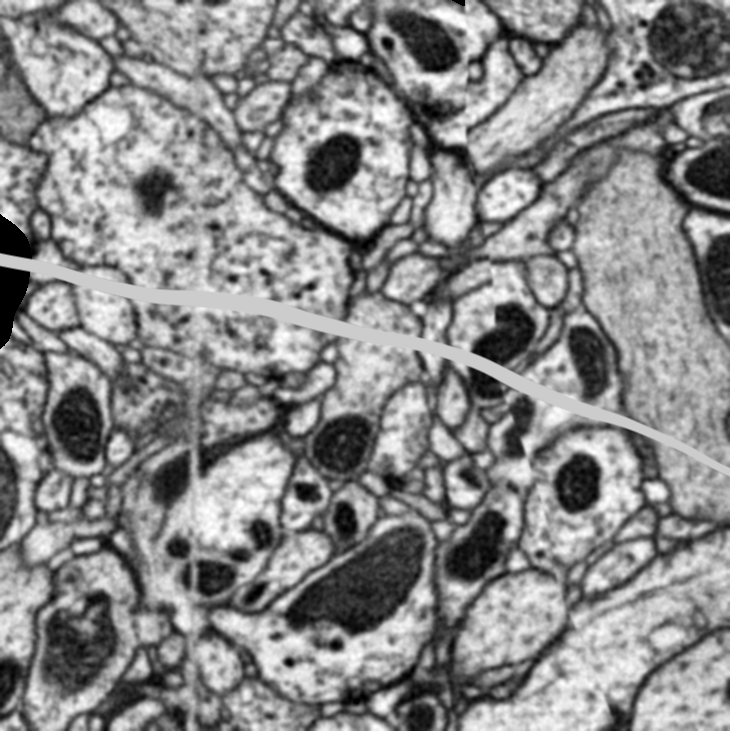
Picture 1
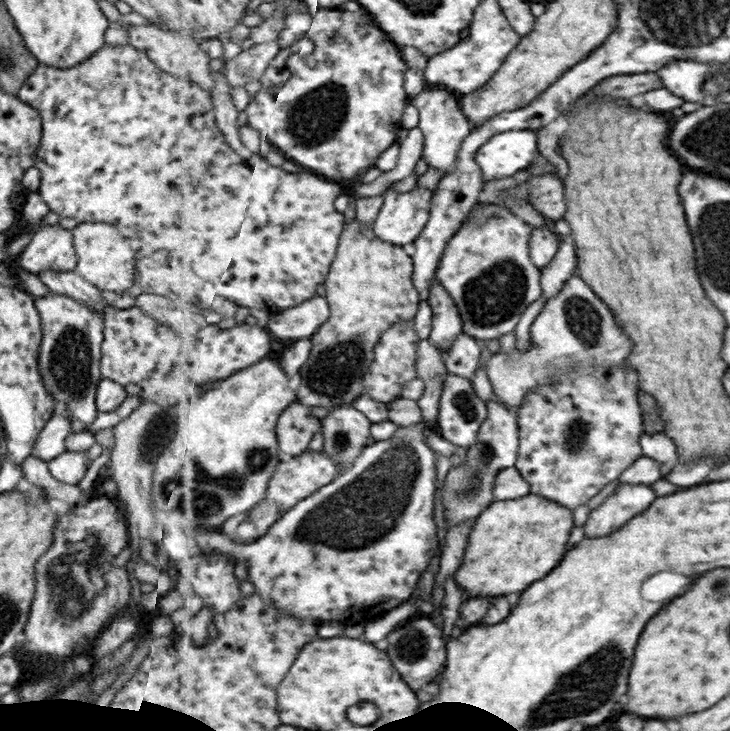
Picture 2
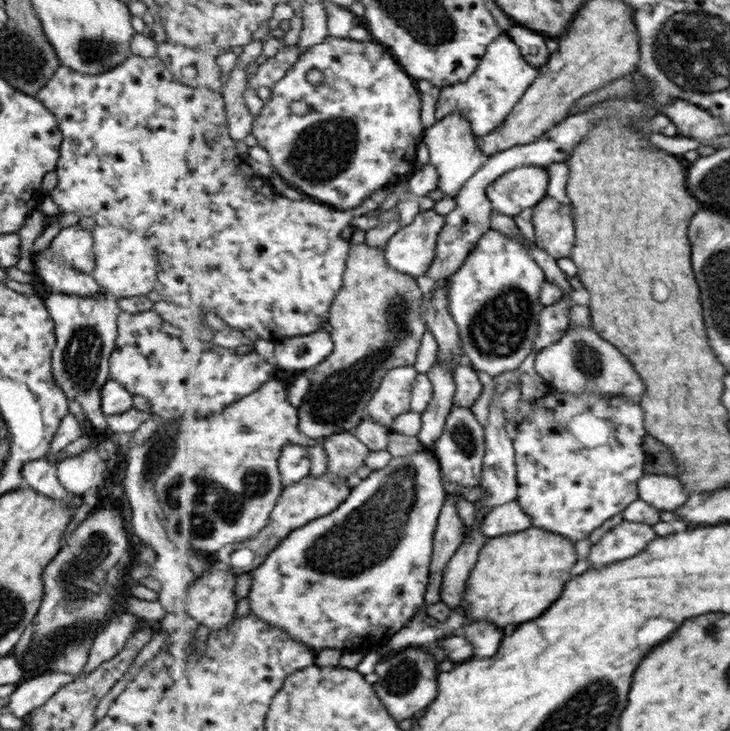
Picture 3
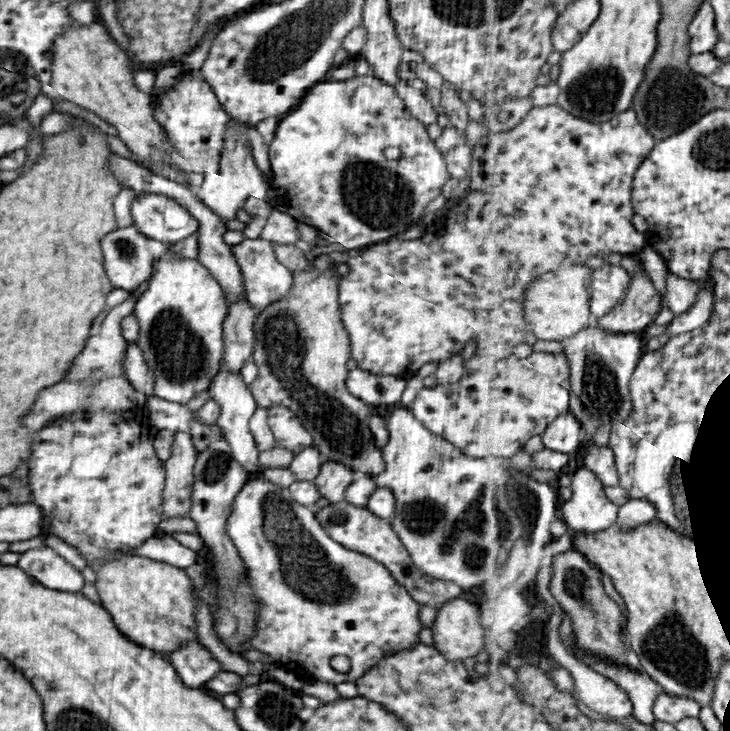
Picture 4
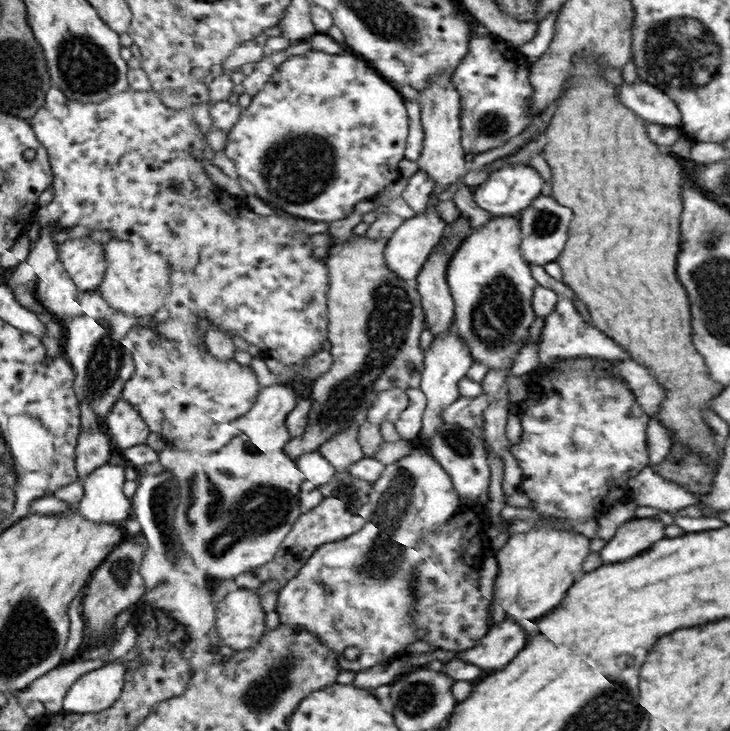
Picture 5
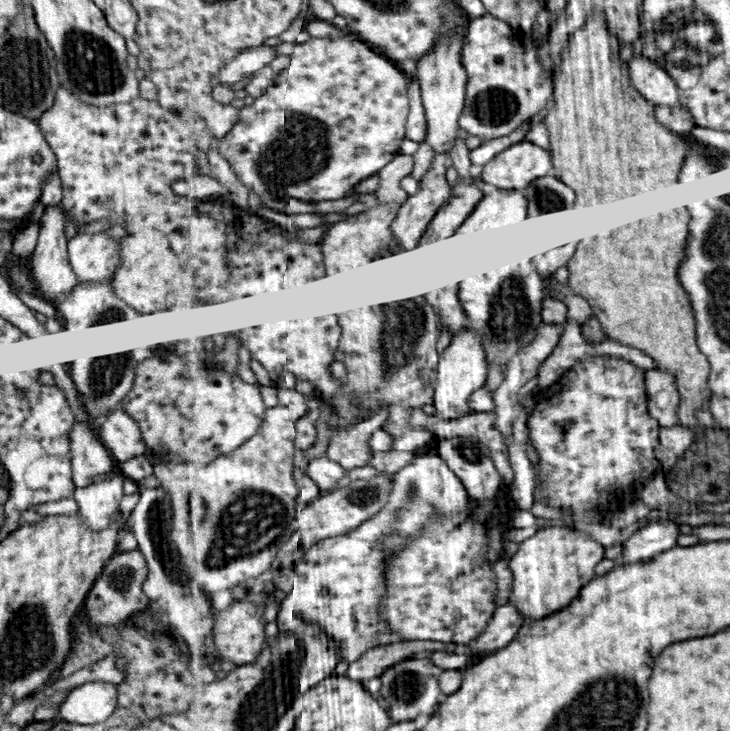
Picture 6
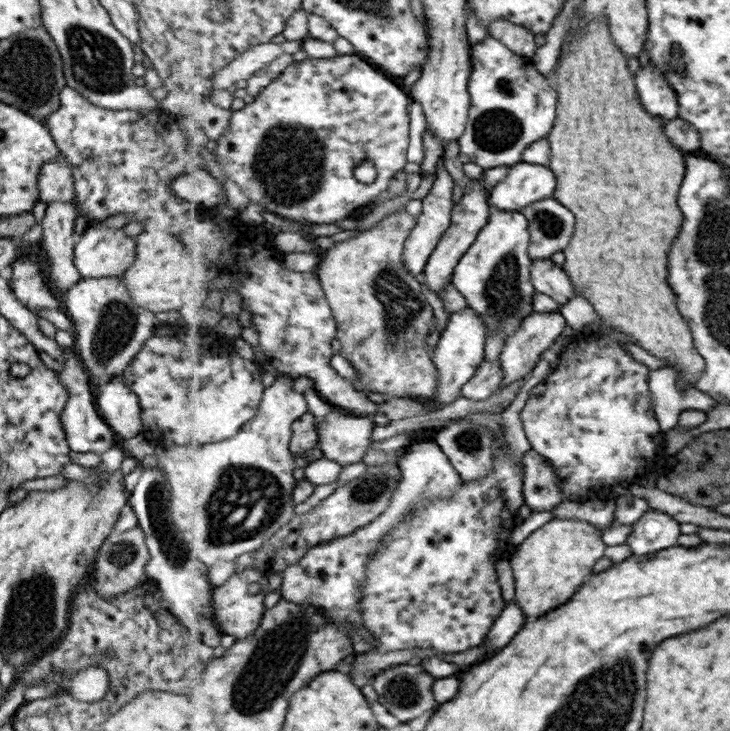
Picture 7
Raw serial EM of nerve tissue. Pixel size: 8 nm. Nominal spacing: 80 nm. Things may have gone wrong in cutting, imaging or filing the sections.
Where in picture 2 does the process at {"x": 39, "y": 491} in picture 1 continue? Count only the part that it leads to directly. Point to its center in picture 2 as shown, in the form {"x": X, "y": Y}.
{"x": 50, "y": 443}

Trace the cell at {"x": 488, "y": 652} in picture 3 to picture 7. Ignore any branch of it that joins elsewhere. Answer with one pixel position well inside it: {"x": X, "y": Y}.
{"x": 513, "y": 618}

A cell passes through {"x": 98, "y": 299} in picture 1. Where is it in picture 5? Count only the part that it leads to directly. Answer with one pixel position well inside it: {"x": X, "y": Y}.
{"x": 136, "y": 282}

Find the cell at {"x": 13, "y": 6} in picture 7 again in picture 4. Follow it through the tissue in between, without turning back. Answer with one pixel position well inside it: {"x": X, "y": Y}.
{"x": 702, "y": 36}

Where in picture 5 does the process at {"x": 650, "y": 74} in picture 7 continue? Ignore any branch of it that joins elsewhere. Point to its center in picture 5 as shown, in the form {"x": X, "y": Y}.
{"x": 651, "y": 103}

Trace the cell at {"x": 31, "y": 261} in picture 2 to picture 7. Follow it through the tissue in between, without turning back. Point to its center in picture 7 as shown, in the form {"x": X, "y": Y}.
{"x": 102, "y": 252}

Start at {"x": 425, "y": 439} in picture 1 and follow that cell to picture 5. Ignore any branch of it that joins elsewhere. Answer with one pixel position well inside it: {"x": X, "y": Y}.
{"x": 391, "y": 404}

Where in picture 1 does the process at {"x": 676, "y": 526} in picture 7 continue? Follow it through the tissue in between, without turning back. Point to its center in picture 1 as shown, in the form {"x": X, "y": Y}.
{"x": 624, "y": 561}

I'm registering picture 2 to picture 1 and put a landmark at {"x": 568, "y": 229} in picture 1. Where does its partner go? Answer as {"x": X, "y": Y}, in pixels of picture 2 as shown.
{"x": 562, "y": 194}

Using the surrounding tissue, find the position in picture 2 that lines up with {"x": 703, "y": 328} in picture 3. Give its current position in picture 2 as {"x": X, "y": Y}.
{"x": 698, "y": 283}

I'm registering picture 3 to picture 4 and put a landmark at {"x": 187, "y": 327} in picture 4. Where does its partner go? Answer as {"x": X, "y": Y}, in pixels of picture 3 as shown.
{"x": 492, "y": 294}

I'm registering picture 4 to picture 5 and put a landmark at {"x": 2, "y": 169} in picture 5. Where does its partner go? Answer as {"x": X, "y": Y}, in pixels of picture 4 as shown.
{"x": 678, "y": 187}

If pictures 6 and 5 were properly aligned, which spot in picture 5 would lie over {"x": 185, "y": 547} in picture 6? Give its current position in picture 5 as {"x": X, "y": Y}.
{"x": 190, "y": 532}

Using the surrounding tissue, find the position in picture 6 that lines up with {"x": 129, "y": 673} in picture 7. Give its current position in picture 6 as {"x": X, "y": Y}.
{"x": 131, "y": 693}

